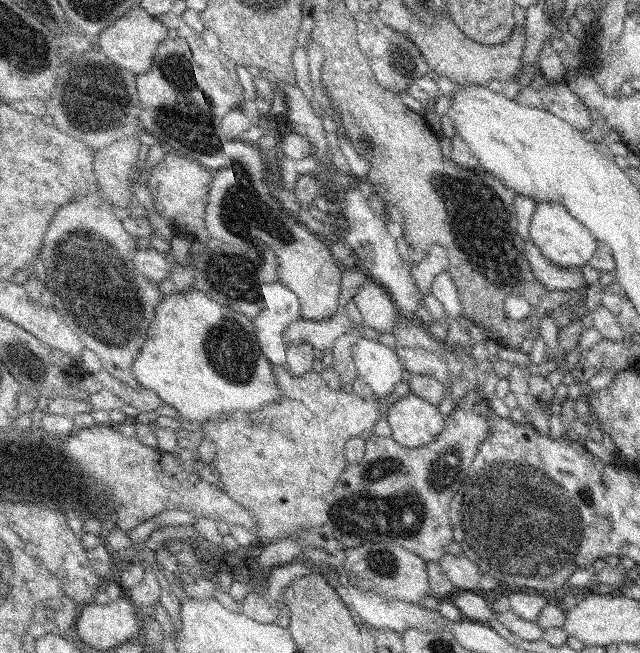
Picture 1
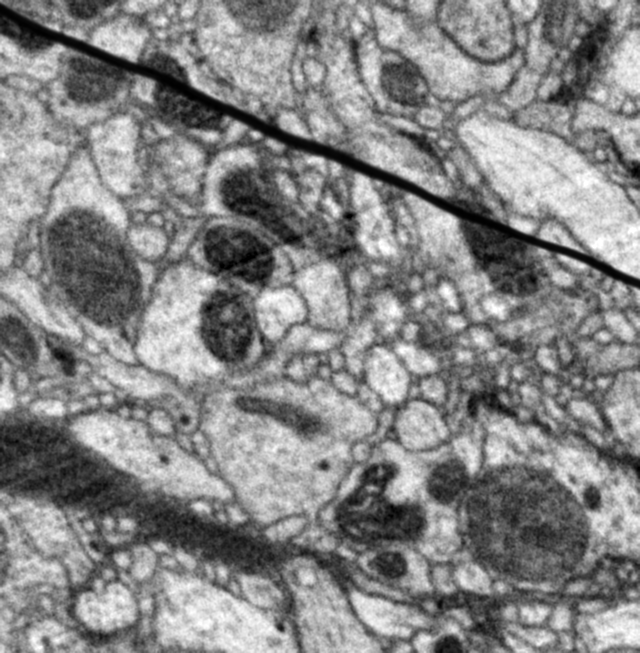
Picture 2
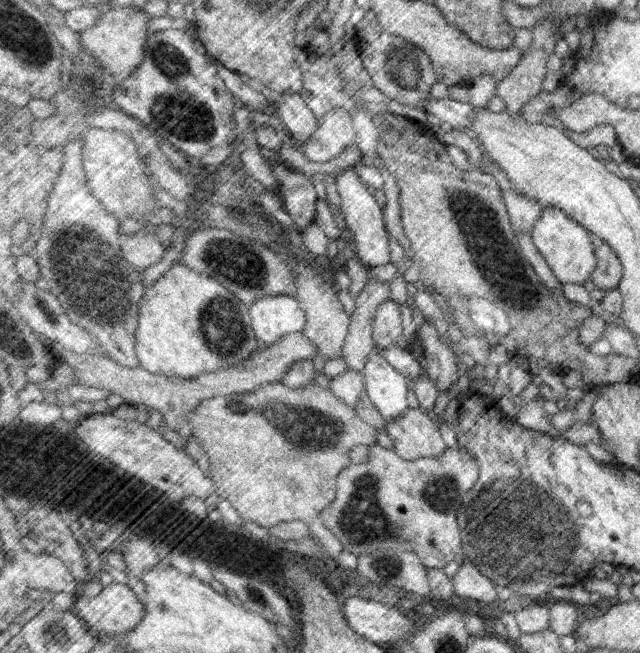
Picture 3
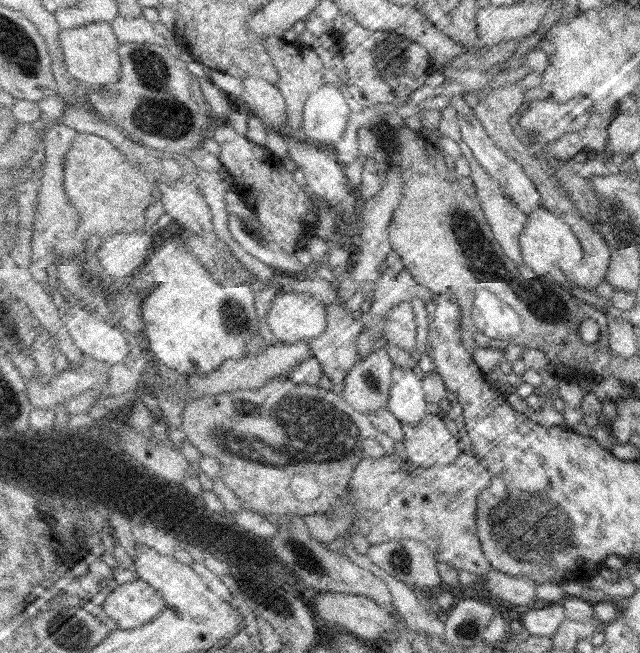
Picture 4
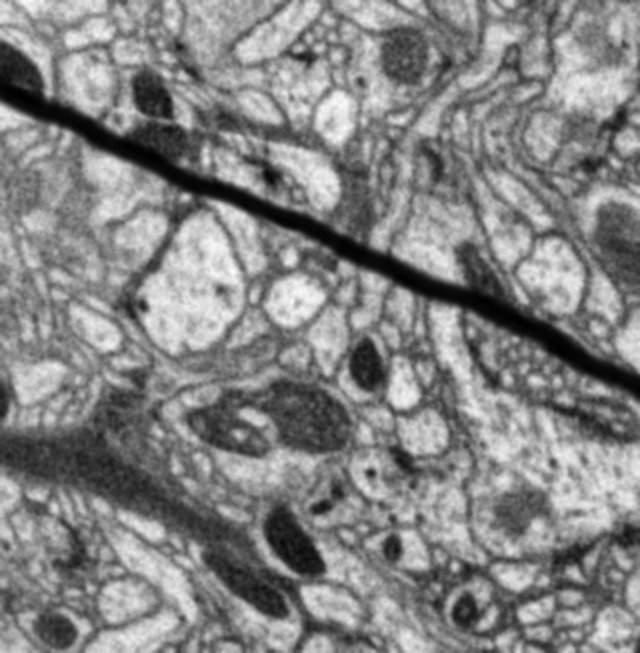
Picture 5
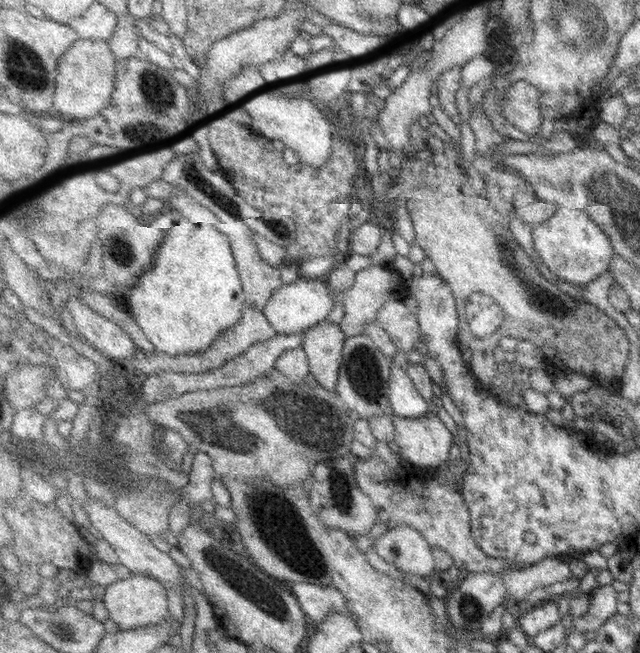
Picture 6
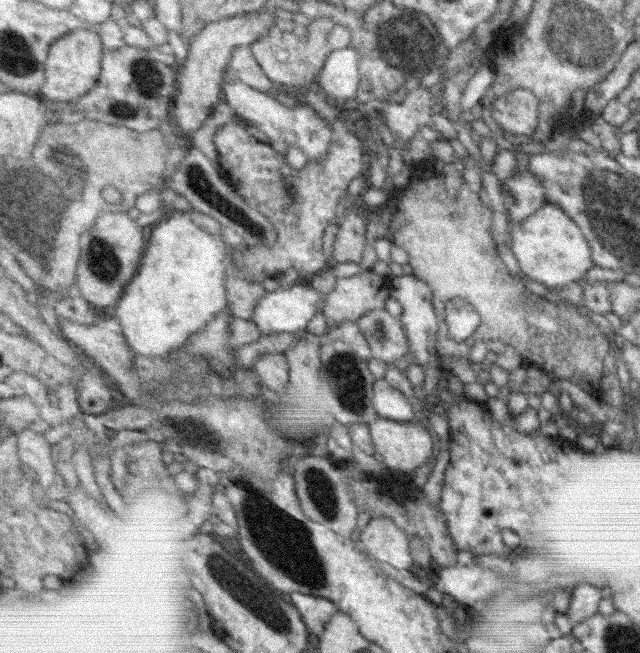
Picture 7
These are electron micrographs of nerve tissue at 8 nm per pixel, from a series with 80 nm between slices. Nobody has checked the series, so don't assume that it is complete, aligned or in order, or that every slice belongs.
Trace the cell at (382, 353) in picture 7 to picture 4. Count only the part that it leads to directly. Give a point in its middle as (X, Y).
(401, 328)

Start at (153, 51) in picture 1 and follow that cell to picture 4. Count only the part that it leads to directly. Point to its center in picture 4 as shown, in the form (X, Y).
(93, 54)

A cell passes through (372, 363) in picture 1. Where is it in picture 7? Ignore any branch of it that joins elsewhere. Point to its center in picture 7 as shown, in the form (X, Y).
(390, 403)

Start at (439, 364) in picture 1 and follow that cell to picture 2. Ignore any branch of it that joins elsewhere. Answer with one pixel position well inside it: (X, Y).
(419, 358)

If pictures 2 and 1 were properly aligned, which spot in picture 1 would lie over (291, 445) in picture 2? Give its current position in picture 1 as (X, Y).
(294, 462)

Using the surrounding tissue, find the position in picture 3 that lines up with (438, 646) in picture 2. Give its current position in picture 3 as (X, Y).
(436, 652)

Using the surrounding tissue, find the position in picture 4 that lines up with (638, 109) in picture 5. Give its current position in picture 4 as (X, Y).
(629, 100)

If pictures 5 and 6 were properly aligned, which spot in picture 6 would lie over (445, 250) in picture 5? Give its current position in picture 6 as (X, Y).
(463, 213)

